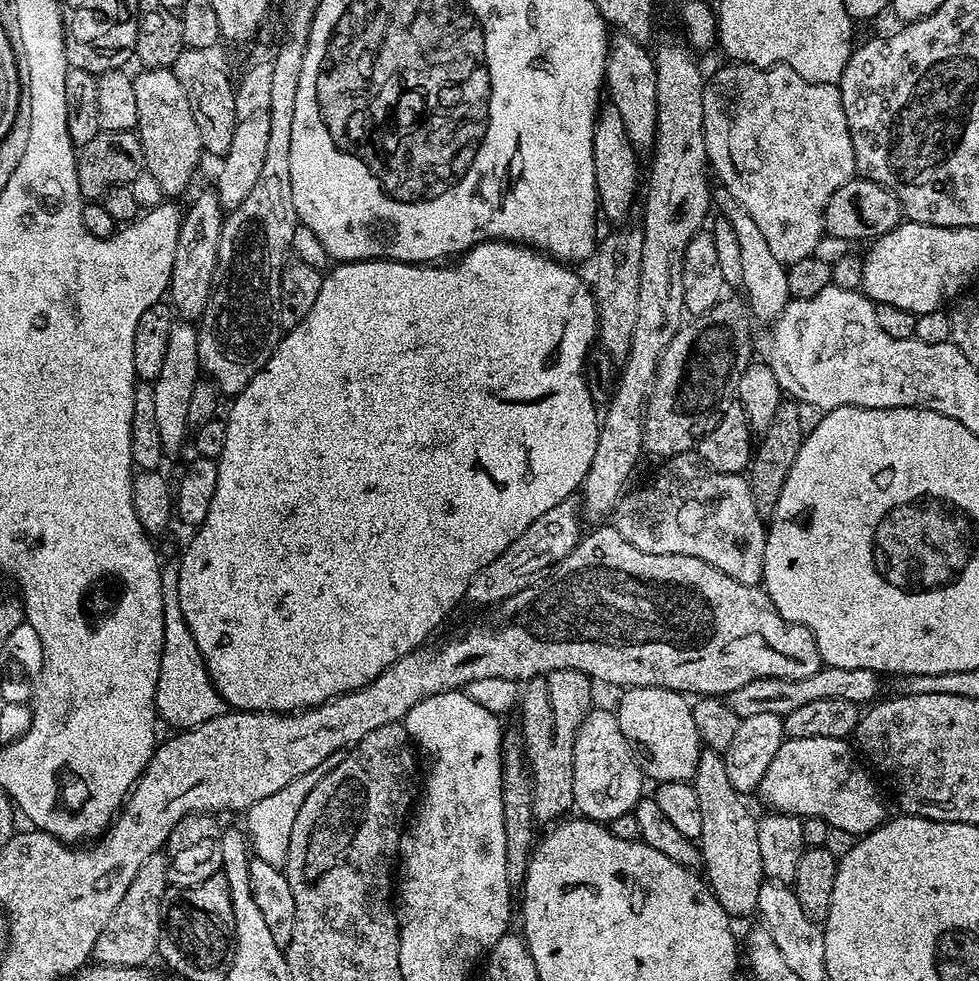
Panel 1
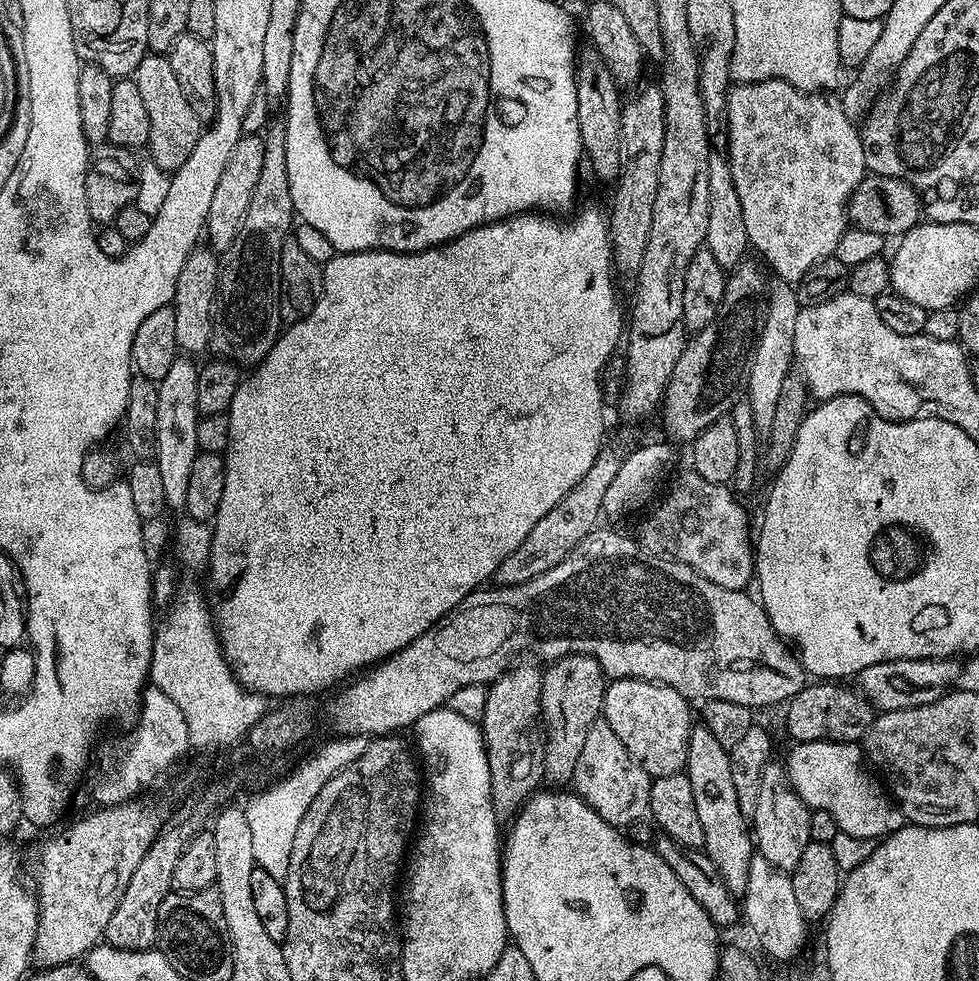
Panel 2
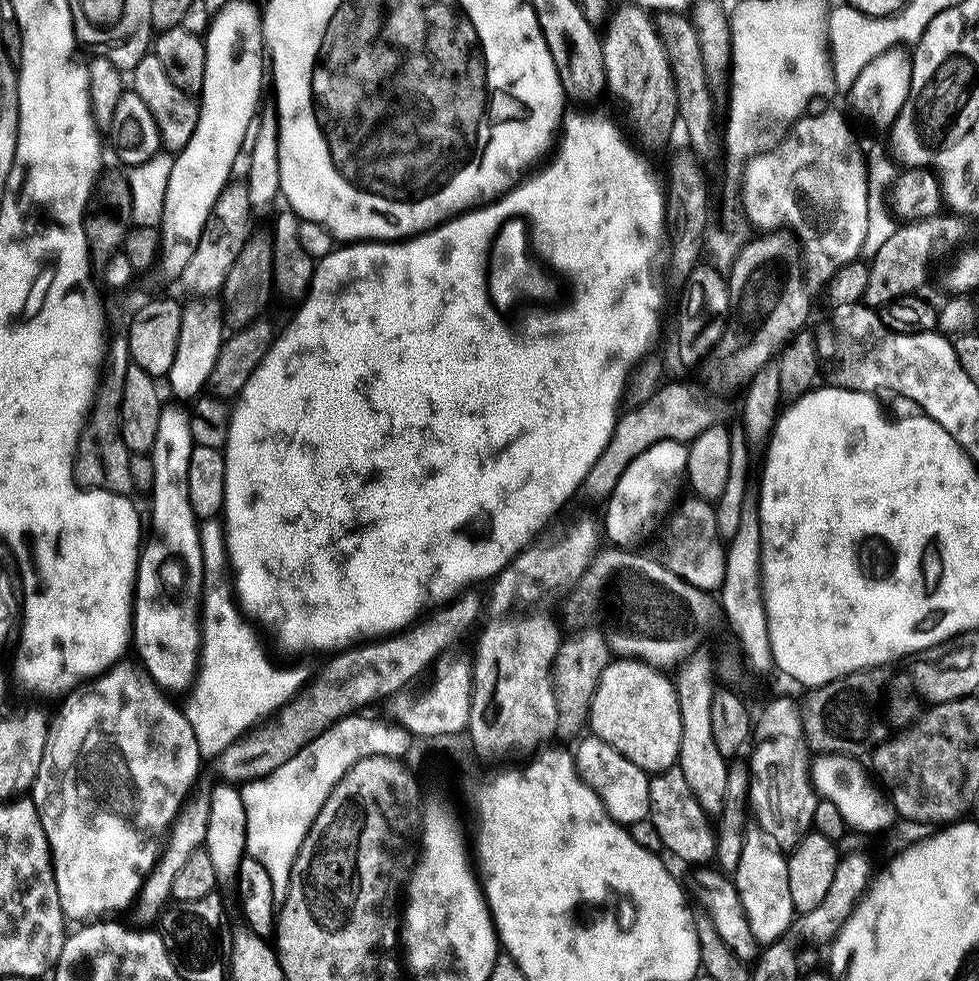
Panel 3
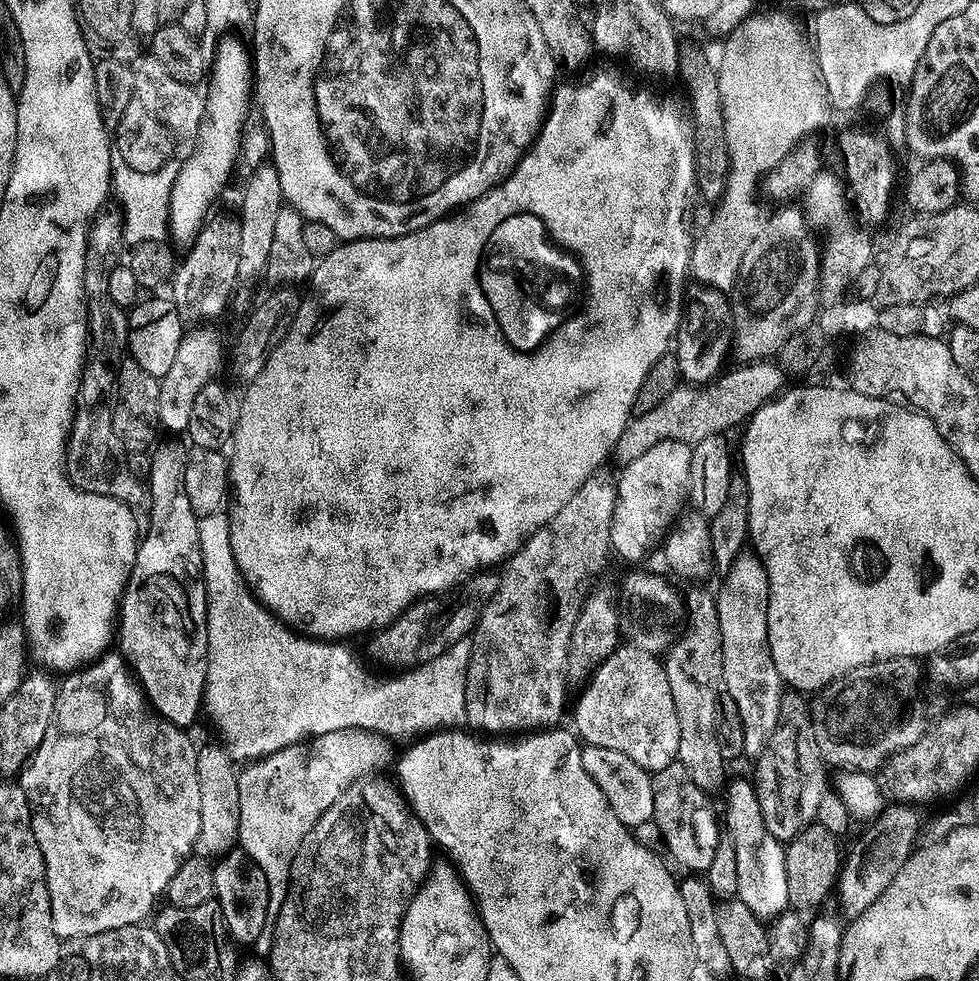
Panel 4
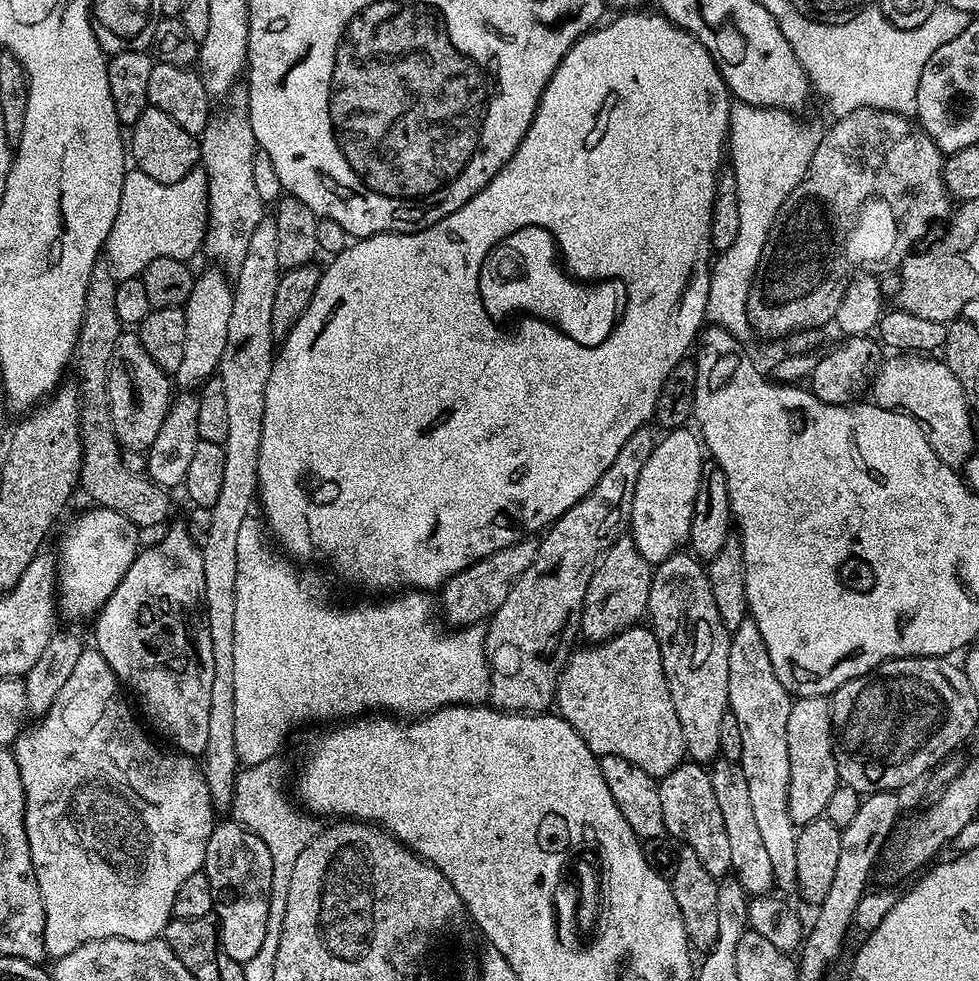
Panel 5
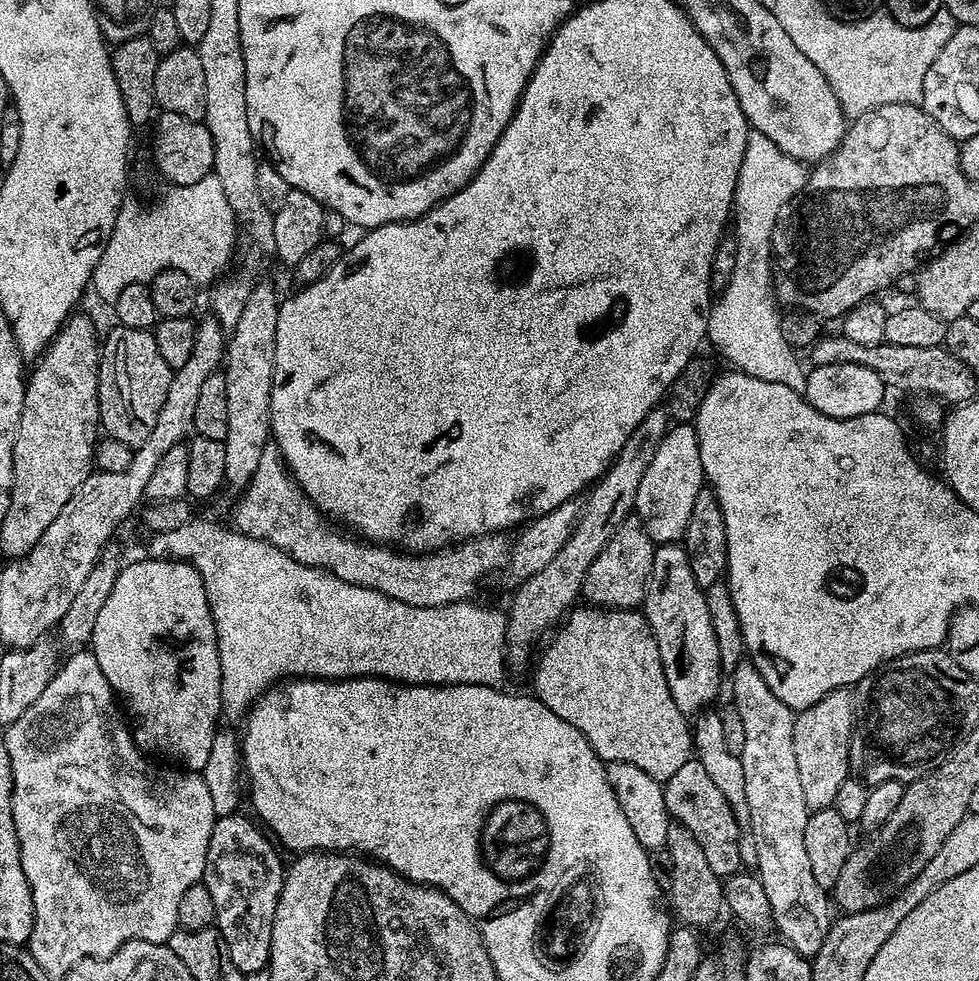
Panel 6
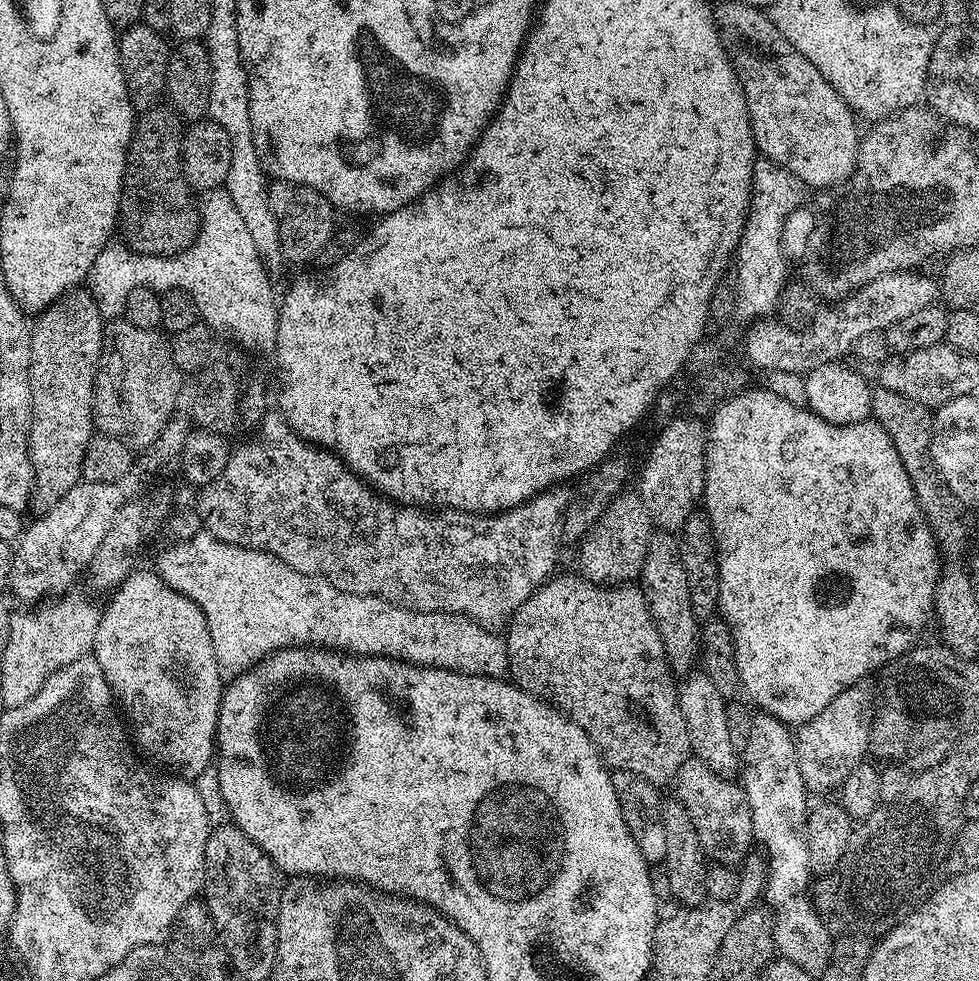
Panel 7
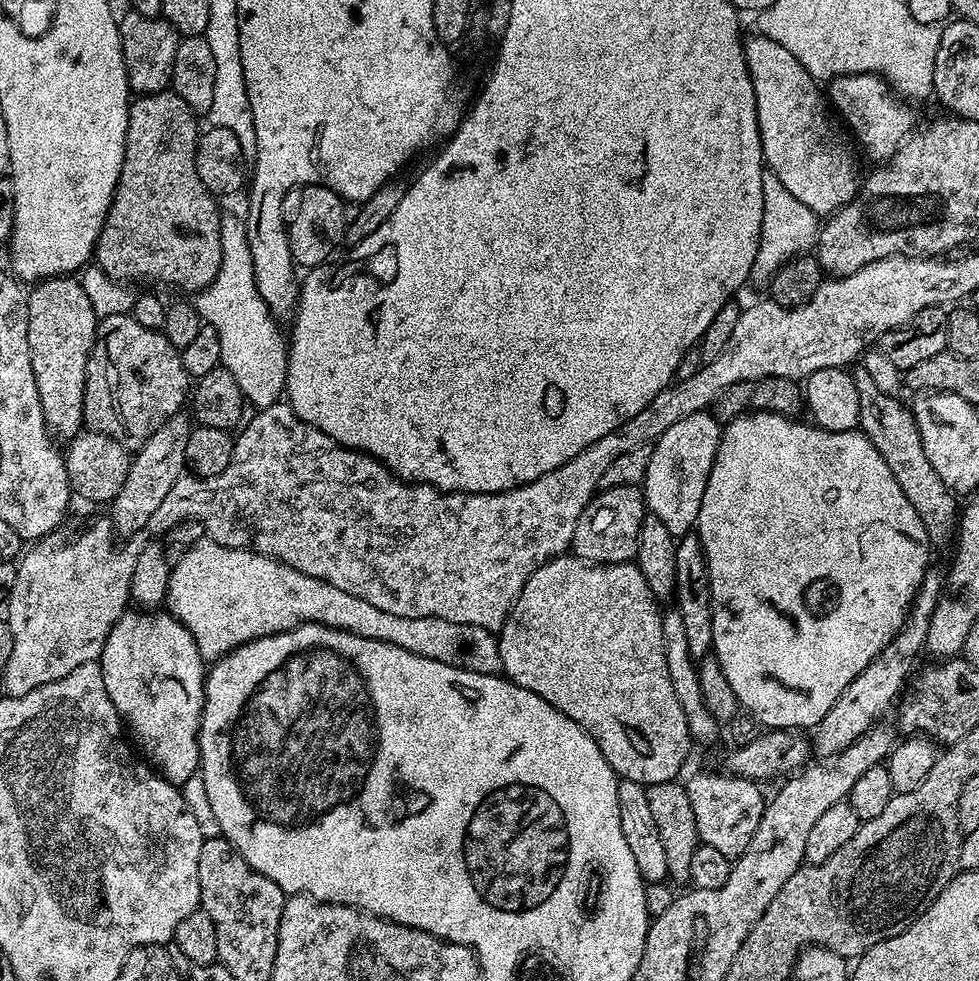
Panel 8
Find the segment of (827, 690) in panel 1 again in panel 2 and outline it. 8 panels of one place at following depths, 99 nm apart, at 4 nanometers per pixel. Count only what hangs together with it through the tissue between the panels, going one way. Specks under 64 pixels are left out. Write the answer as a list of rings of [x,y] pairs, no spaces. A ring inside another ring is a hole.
[[[937,658],[934,660],[883,660],[874,666],[866,666],[858,674],[859,691],[872,701],[877,713],[893,712],[894,710],[910,710],[914,706],[932,704],[938,697],[944,695],[959,681],[961,661],[956,658]]]

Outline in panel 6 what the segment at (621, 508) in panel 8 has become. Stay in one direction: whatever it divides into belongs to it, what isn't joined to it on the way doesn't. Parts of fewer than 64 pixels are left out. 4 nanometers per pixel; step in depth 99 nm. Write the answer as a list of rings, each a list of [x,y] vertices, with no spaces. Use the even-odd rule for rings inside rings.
[[[632,514],[623,520],[614,530],[614,534],[606,542],[602,554],[590,562],[590,570],[586,570],[583,599],[589,605],[602,608],[639,609],[644,603],[644,595],[648,589],[648,575],[654,566],[654,554],[657,545],[646,534],[639,516]]]

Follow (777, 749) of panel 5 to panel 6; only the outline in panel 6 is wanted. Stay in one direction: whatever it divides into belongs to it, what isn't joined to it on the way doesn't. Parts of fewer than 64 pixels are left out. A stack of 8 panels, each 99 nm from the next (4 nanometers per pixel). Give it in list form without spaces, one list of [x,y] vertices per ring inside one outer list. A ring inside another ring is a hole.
[[[742,662],[736,667],[736,671],[731,673],[730,680],[732,680],[732,688],[736,691],[736,700],[734,700],[734,707],[738,710],[738,714],[742,718],[742,726],[748,735],[748,742],[742,746],[740,751],[740,761],[742,762],[742,771],[748,775],[748,785],[746,786],[746,802],[750,806],[750,818],[747,822],[747,827],[750,829],[750,835],[754,838],[756,843],[756,863],[754,865],[755,871],[758,873],[760,881],[762,882],[762,890],[766,890],[766,898],[770,898],[770,910],[772,911],[772,922],[775,931],[780,931],[779,939],[783,943],[788,944],[800,956],[814,957],[818,954],[818,950],[822,946],[822,942],[828,933],[828,926],[830,923],[830,915],[828,916],[828,904],[830,908],[830,900],[826,897],[825,889],[818,886],[818,881],[815,880],[814,874],[810,871],[810,861],[806,854],[806,822],[810,815],[810,810],[806,806],[806,798],[802,798],[802,781],[798,778],[798,762],[794,759],[794,742],[790,739],[790,729],[793,722],[793,717],[789,715],[790,709],[782,703],[778,698],[774,698],[774,694],[766,686],[766,682],[756,673],[756,669],[752,667],[751,663]]]

